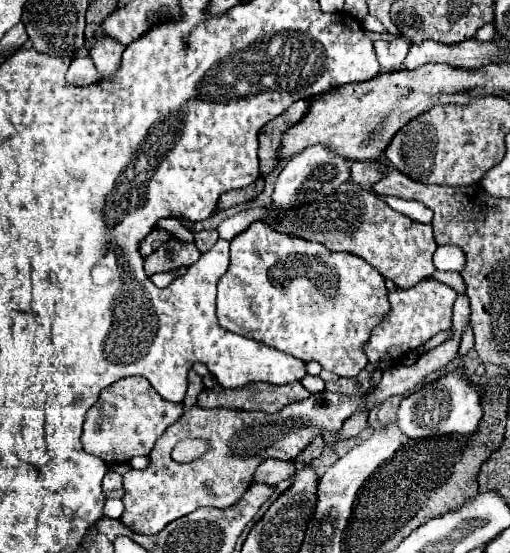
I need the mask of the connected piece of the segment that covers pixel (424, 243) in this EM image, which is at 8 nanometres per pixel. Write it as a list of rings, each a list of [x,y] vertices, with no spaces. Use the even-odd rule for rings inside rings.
[[[345,182],[329,196],[279,214],[269,210],[269,216],[277,220],[273,226],[275,232],[319,242],[333,252],[355,254],[377,268],[383,278],[393,280],[399,288],[411,288],[435,270],[431,256],[437,244],[431,224],[419,224],[405,214],[395,212],[383,198],[367,188],[361,188],[359,184]]]

